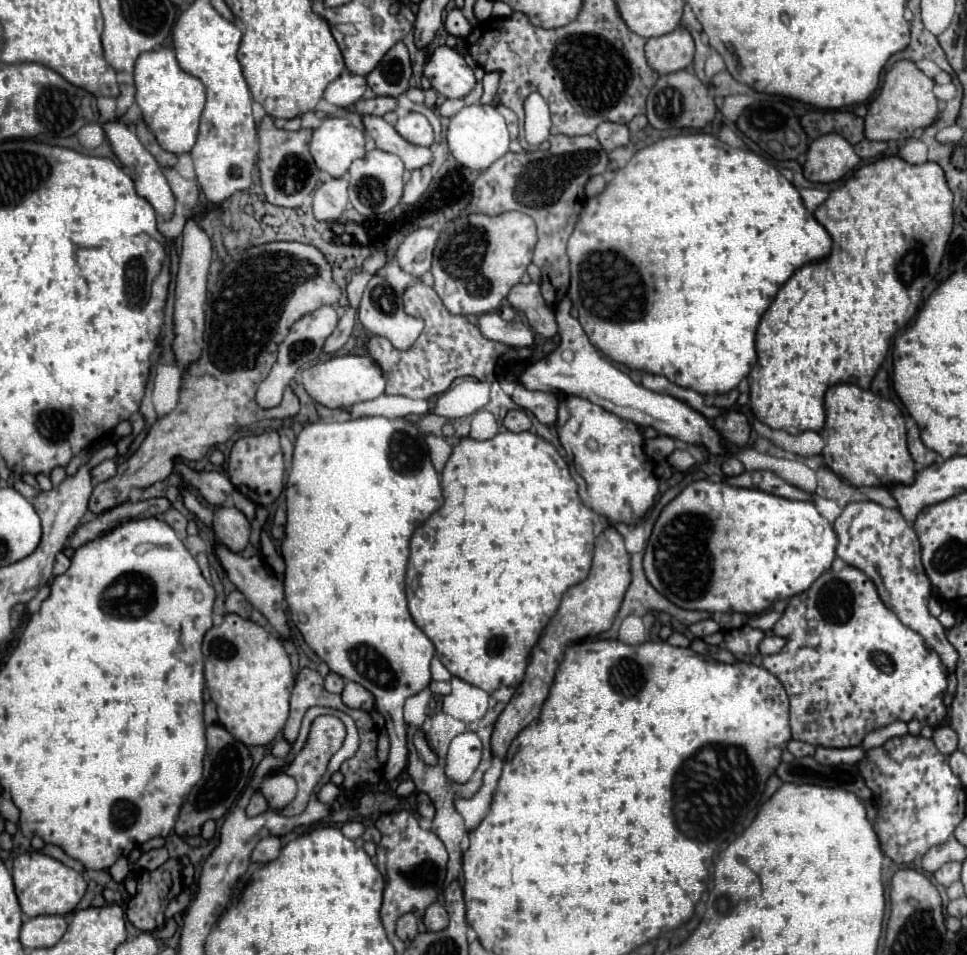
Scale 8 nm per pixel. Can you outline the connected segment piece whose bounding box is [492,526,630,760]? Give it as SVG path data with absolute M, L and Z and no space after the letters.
M610 526L596 538L594 560L592 560L588 578L584 582L572 586L570 590L566 590L566 594L558 606L558 612L548 622L544 636L532 650L524 682L520 684L518 692L514 692L514 696L506 704L504 712L498 716L496 728L492 732L492 754L494 756L504 760L506 750L508 750L510 742L516 738L516 734L522 732L530 722L534 722L540 716L542 704L548 698L556 668L562 662L562 652L566 650L566 646L570 642L582 640L586 636L598 636L600 632L606 632L612 626L628 586L630 586L630 556L624 550L624 538L620 536L620 532L614 526Z

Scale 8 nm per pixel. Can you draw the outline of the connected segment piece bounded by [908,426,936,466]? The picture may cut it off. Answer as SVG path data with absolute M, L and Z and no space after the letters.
M912 426L908 430L908 450L914 458L914 462L922 464L922 466L930 466L934 460L936 460L936 452L932 452L930 448L926 448L920 440L920 430L918 426Z

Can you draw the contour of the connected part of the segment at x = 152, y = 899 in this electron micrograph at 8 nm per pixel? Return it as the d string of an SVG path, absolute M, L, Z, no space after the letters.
M166 860L154 872L140 872L138 894L128 904L130 922L142 932L154 932L166 924L164 910L182 892L182 862Z

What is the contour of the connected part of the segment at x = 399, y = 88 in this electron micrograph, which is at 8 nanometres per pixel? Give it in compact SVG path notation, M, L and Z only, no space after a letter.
M398 42L386 52L380 64L366 76L368 86L378 96L400 96L410 88L412 66L404 42Z

